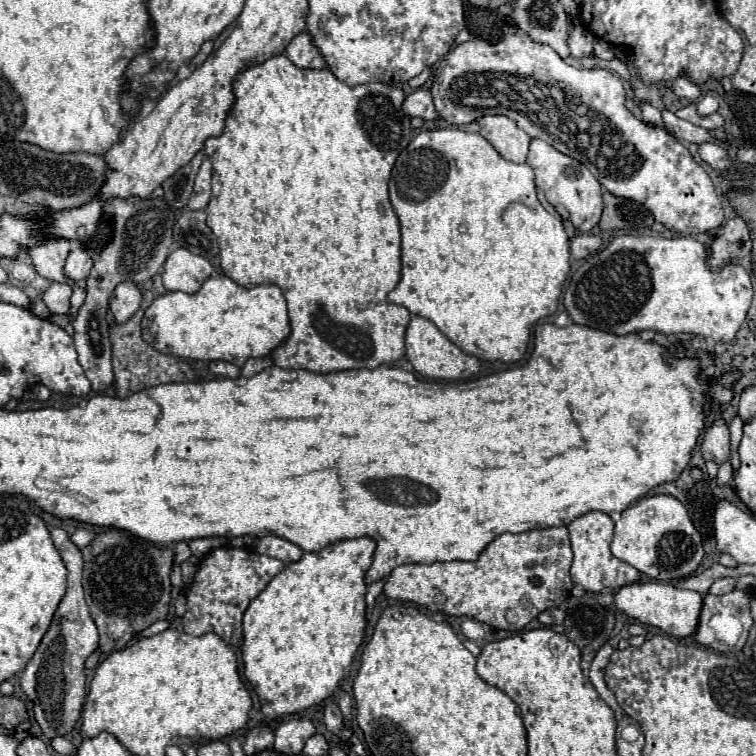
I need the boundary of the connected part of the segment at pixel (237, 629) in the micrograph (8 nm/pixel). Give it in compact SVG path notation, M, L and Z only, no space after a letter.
M215 548L199 564L187 592L187 612L183 616L183 630L193 636L215 632L229 646L243 640L241 618L249 602L259 596L265 586L285 568L285 564L271 556L261 556L245 548Z

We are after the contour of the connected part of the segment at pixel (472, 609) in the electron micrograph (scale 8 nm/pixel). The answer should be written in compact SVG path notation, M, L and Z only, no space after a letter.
M565 526L501 534L475 562L401 564L389 574L383 590L395 600L415 602L451 616L469 616L491 628L517 632L543 610L567 600L573 588L569 576L571 560L573 552Z

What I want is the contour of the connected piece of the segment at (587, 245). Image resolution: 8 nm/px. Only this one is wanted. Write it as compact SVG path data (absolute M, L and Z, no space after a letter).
M577 234L571 240L571 256L575 260L583 260L589 254L595 254L601 248L601 244L603 244L603 240L599 236L593 236L593 234Z

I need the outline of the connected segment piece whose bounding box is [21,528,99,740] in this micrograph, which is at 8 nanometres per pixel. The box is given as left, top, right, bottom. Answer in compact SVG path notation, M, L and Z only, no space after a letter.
M51 528L51 538L69 572L67 592L55 612L49 632L43 636L37 652L29 660L27 668L21 672L21 688L33 700L35 720L39 722L45 738L49 738L49 740L71 732L75 722L79 720L79 712L81 712L83 698L85 698L83 664L93 654L93 650L97 648L97 642L99 642L97 626L91 620L89 608L83 598L83 588L81 588L83 554L71 542L71 536L63 528Z

